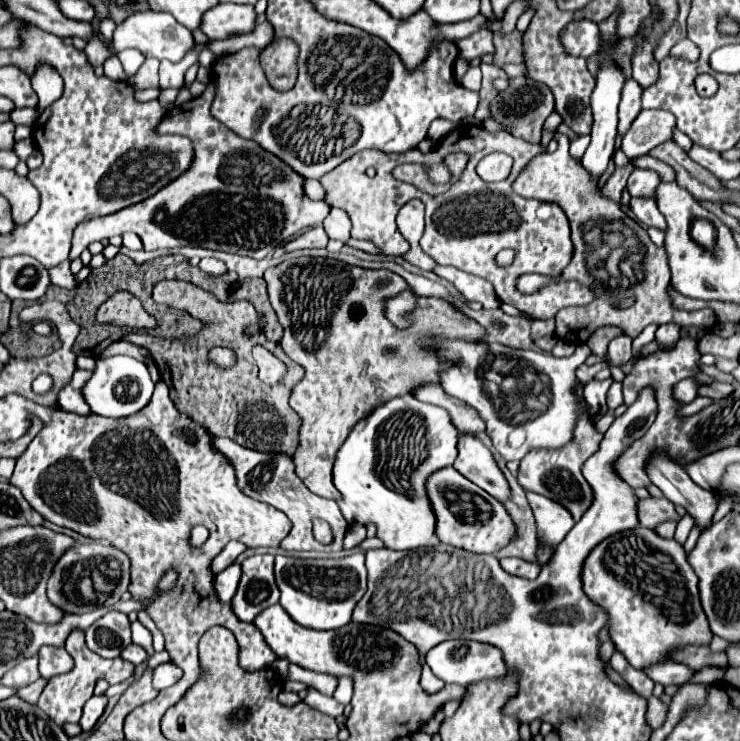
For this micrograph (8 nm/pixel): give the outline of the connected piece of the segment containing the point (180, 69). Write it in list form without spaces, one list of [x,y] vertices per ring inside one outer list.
[[[208,42],[204,44],[196,44],[196,48],[192,48],[192,52],[188,52],[188,56],[184,56],[184,60],[180,62],[168,62],[162,60],[160,62],[160,88],[180,88],[184,84],[184,74],[186,70],[198,62],[198,54],[208,46]]]

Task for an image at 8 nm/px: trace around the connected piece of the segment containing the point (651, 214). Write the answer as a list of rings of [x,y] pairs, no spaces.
[[[632,198],[630,204],[632,204],[632,212],[644,226],[654,226],[654,228],[666,232],[666,220],[660,214],[660,210],[656,208],[656,202],[652,198]]]

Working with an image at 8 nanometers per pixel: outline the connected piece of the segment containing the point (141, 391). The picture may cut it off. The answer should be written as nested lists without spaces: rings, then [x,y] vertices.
[[[128,356],[98,358],[90,380],[84,384],[84,400],[92,414],[106,418],[126,418],[140,412],[152,398],[154,382],[146,370],[146,364]]]

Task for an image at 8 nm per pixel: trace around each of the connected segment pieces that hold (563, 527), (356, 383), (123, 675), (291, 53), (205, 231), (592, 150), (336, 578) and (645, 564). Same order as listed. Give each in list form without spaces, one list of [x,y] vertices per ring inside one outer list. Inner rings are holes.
[[[526,492],[526,498],[536,518],[538,542],[546,546],[558,546],[574,526],[572,514],[568,514],[564,506],[556,504],[554,500],[548,500],[546,496]]]
[[[292,258],[274,268],[268,268],[264,272],[264,280],[268,284],[270,302],[278,314],[280,324],[284,326],[284,338],[280,340],[280,346],[296,364],[304,366],[304,378],[300,380],[300,384],[296,384],[296,388],[292,388],[290,394],[290,406],[302,420],[300,440],[294,452],[296,474],[310,492],[322,498],[340,500],[340,492],[332,484],[332,466],[336,452],[344,444],[352,426],[360,418],[370,414],[378,404],[394,396],[408,394],[420,384],[438,382],[442,364],[438,364],[438,358],[432,354],[432,336],[478,342],[486,334],[486,330],[474,320],[460,314],[454,306],[438,298],[418,298],[418,306],[414,310],[414,326],[404,332],[396,330],[386,320],[382,306],[386,298],[392,298],[398,292],[406,290],[408,284],[404,282],[404,278],[390,270],[364,270],[328,258]],[[388,348],[394,348],[394,352],[390,354]]]
[[[74,630],[68,640],[66,640],[66,650],[68,654],[74,658],[76,666],[74,670],[66,672],[66,674],[60,674],[60,676],[54,676],[50,678],[48,686],[44,688],[38,704],[44,712],[48,712],[48,716],[56,722],[56,724],[66,724],[66,722],[80,722],[80,716],[82,716],[82,708],[84,704],[88,702],[88,698],[92,696],[94,692],[94,684],[98,678],[106,678],[110,684],[120,684],[124,682],[126,678],[130,678],[134,674],[134,666],[128,664],[126,660],[122,658],[114,658],[114,660],[104,660],[100,656],[96,656],[92,650],[86,648],[86,642],[84,642],[84,632],[80,630]]]
[[[279,38],[260,54],[268,82],[272,82],[276,90],[290,90],[296,82],[298,52],[299,48],[293,40]]]
[[[214,82],[208,84],[202,96],[170,110],[158,126],[160,134],[182,134],[192,140],[192,168],[144,202],[128,206],[116,214],[98,216],[96,220],[84,220],[84,224],[78,224],[68,260],[48,270],[54,286],[74,288],[76,282],[70,272],[70,262],[78,258],[90,242],[126,232],[138,234],[146,250],[200,246],[260,260],[274,252],[276,246],[290,240],[290,236],[295,238],[322,224],[330,206],[306,198],[302,178],[280,158],[264,152],[256,142],[236,136],[222,122],[212,120],[212,100]]]
[[[604,64],[604,68],[598,72],[596,78],[596,88],[592,92],[592,112],[594,112],[594,126],[590,132],[590,146],[586,148],[584,156],[582,156],[582,166],[594,176],[600,178],[606,168],[608,168],[608,160],[614,154],[614,140],[616,140],[616,112],[618,112],[618,104],[620,104],[620,92],[624,86],[624,76],[622,72],[614,66],[614,64]]]
[[[354,552],[340,560],[298,560],[276,556],[276,584],[280,588],[280,606],[304,628],[338,630],[350,622],[356,602],[364,596],[366,566],[364,552]]]
[[[636,526],[602,540],[586,558],[582,568],[586,596],[606,608],[608,634],[614,648],[638,670],[662,662],[672,648],[688,644],[710,644],[712,632],[700,606],[698,576],[676,540],[664,540],[654,530]]]

